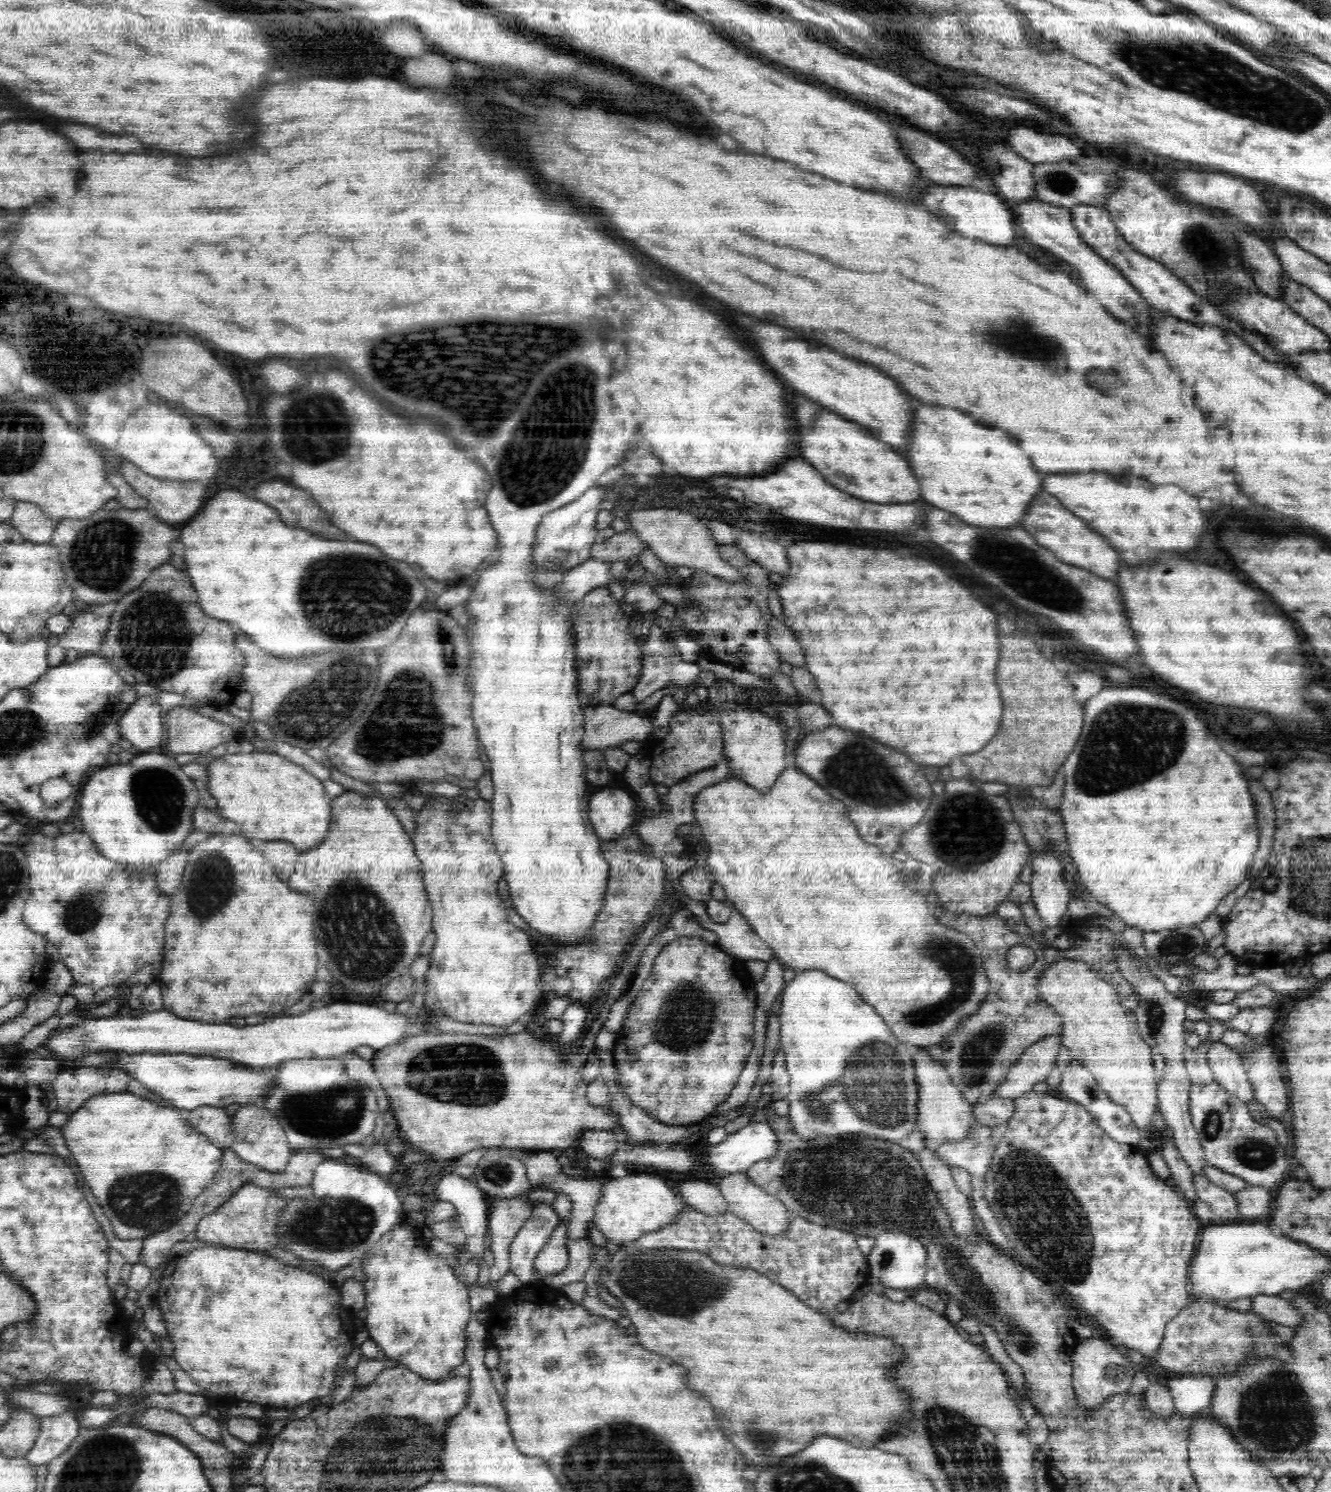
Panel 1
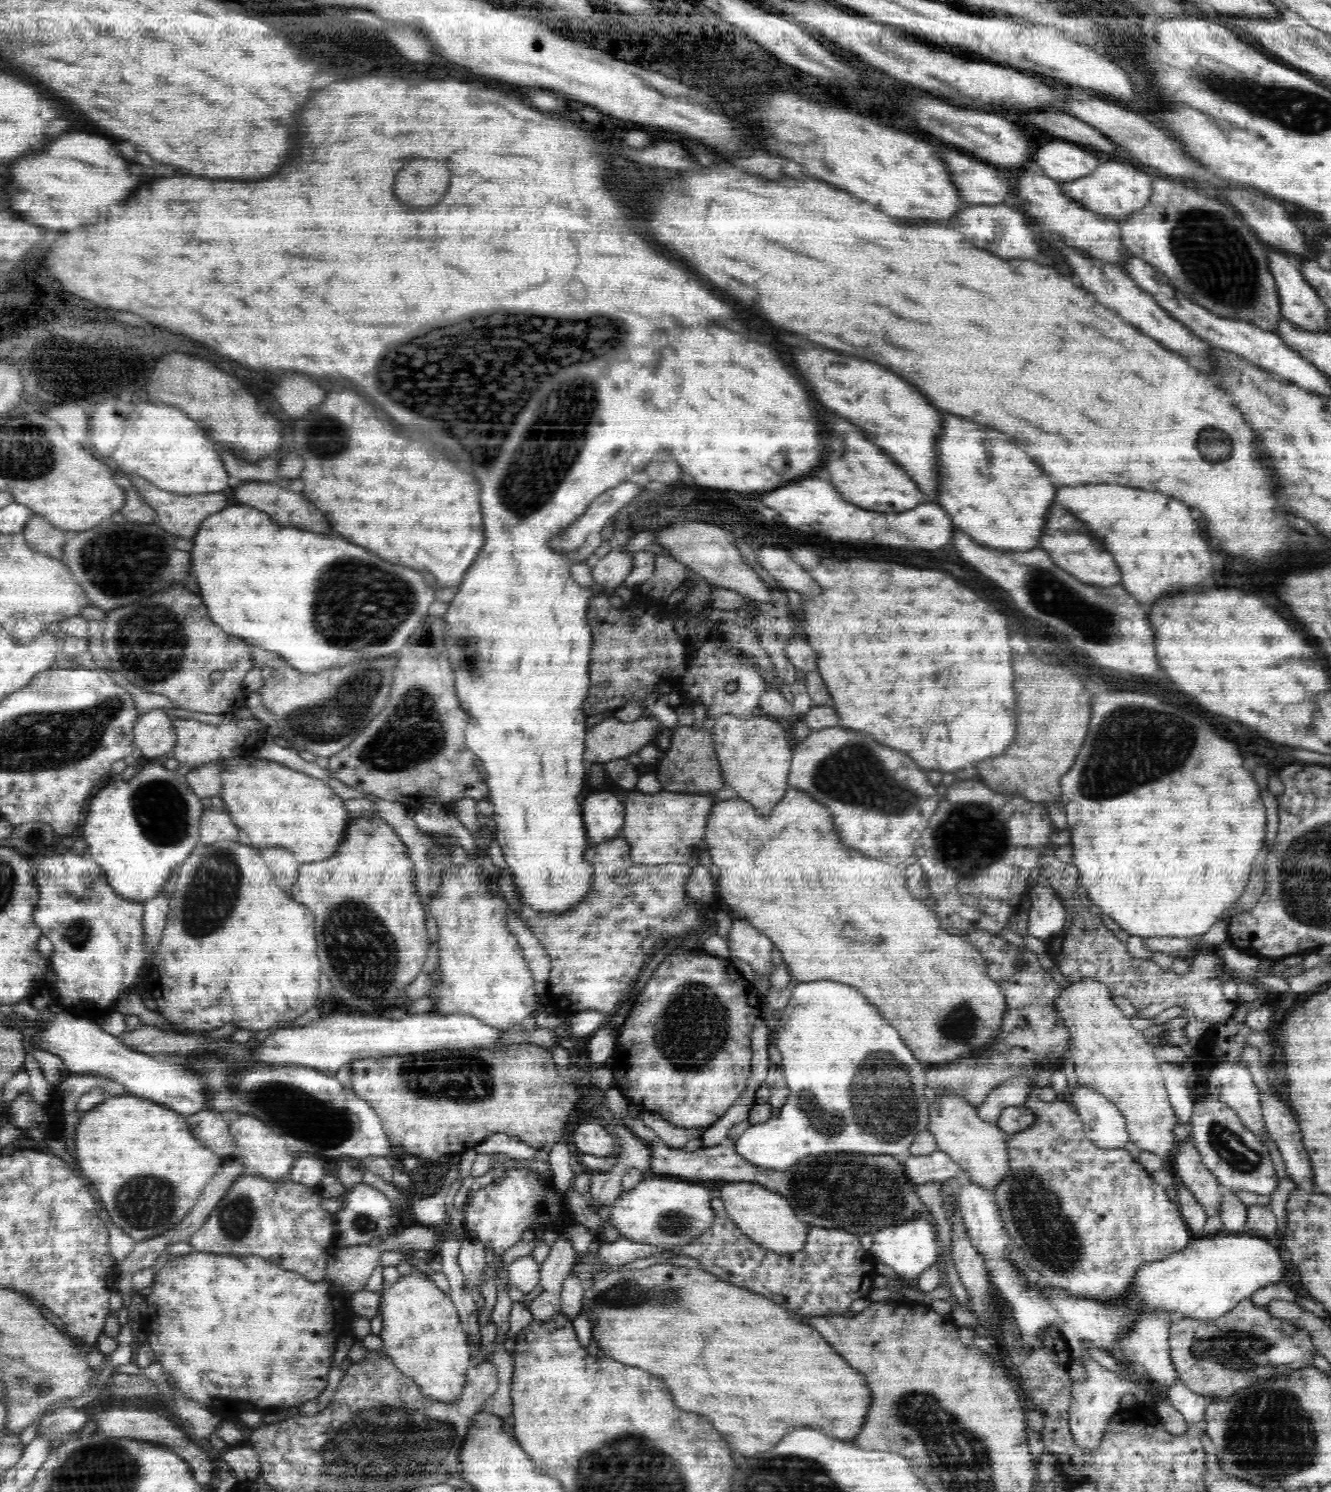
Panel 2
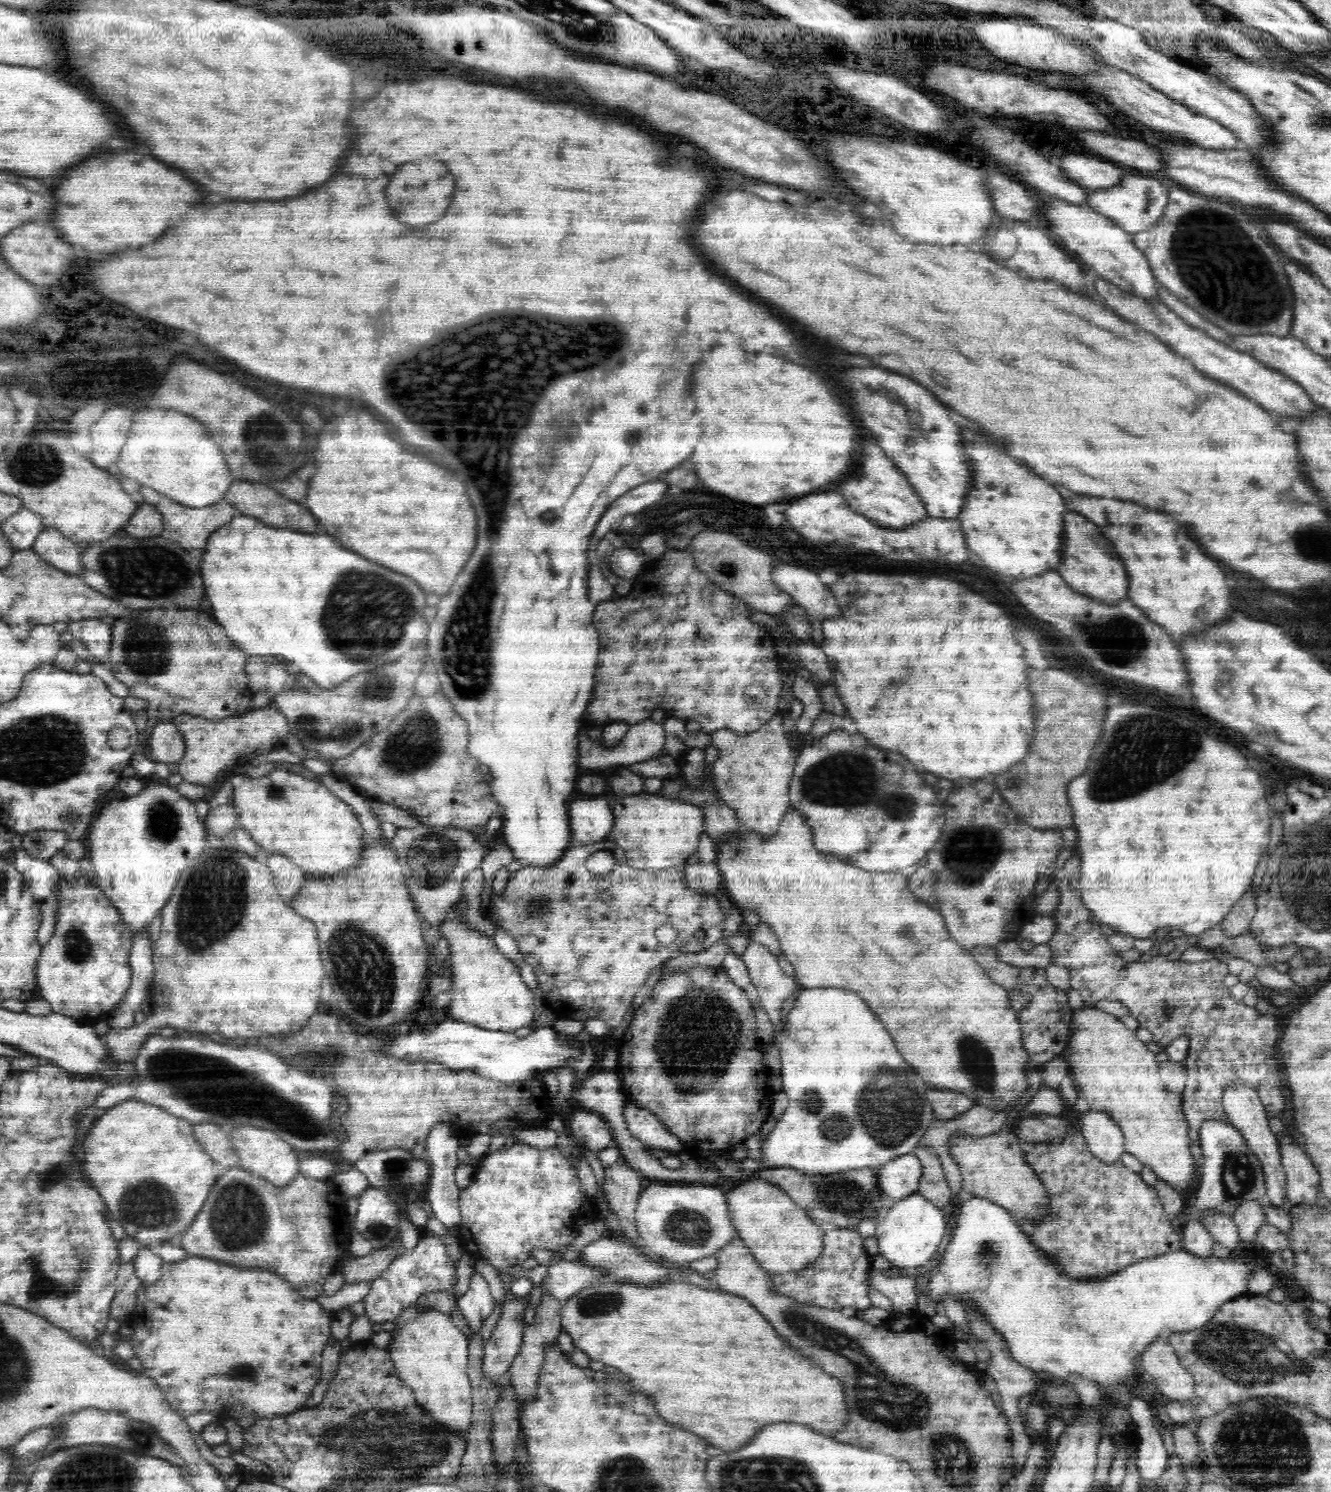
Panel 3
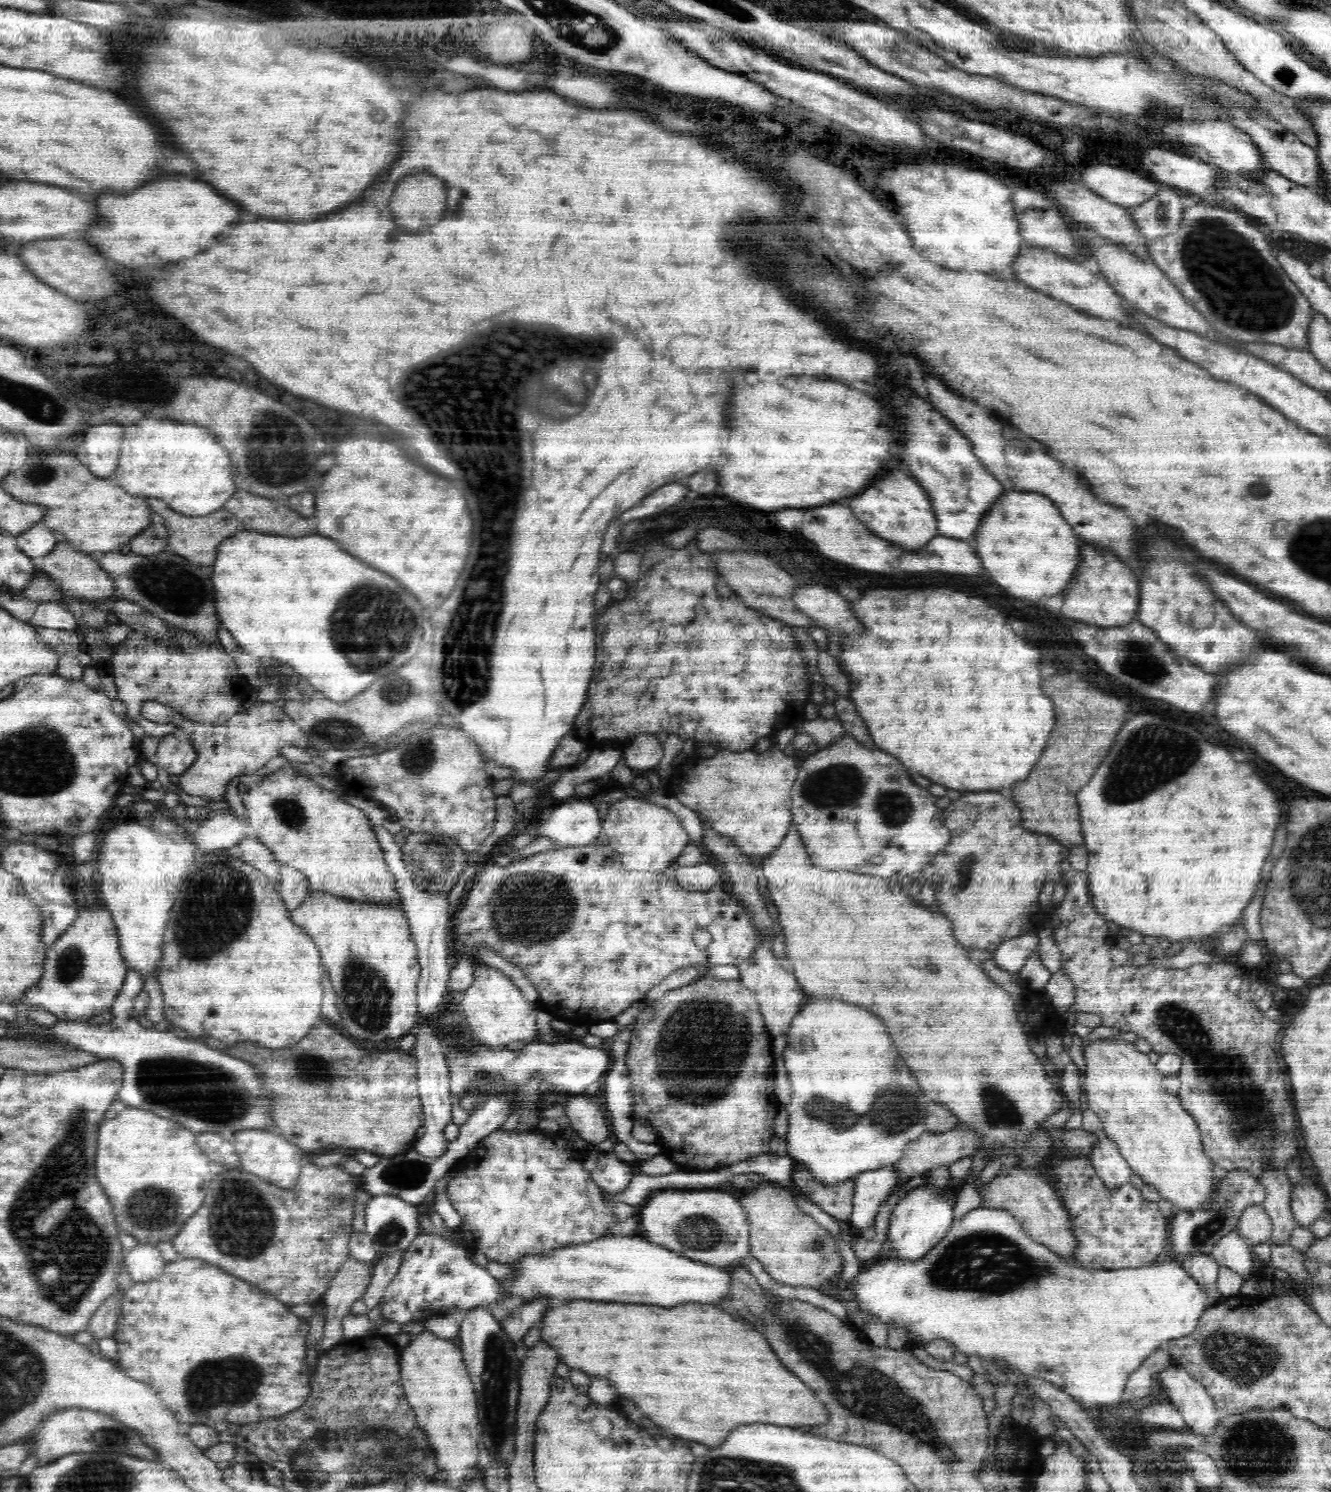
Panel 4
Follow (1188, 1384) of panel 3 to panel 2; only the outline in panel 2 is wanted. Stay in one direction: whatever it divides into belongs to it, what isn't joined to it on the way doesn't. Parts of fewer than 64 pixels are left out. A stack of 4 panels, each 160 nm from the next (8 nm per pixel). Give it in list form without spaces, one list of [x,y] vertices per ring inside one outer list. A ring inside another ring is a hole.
[[[1144,1310],[1134,1320],[1132,1328],[1118,1340],[1118,1347],[1130,1362],[1136,1362],[1150,1374],[1151,1379],[1168,1389],[1179,1381],[1179,1374],[1170,1358],[1169,1349],[1169,1328],[1174,1320],[1165,1310]]]

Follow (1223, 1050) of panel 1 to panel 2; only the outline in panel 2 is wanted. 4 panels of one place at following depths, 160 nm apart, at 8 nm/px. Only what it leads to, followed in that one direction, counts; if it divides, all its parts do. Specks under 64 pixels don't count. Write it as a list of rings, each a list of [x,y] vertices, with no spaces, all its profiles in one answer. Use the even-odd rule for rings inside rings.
[[[1221,1062],[1207,1073],[1208,1092],[1235,1110],[1239,1121],[1259,1140],[1266,1140],[1260,1091],[1244,1062]]]

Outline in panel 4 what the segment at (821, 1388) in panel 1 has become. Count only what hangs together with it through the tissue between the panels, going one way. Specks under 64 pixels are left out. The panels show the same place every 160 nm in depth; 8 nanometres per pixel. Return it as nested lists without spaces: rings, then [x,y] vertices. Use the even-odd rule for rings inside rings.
[[[572,1300],[567,1302],[553,1303],[544,1314],[540,1328],[540,1342],[545,1342],[556,1350],[558,1358],[562,1364],[566,1364],[570,1370],[582,1370],[588,1376],[596,1378],[608,1378],[614,1384],[614,1390],[632,1400],[636,1404],[636,1408],[646,1414],[650,1420],[654,1420],[658,1426],[668,1428],[672,1434],[688,1438],[688,1440],[696,1440],[702,1442],[706,1446],[718,1446],[722,1444],[722,1440],[728,1436],[730,1430],[742,1426],[742,1424],[750,1424],[752,1422],[768,1422],[768,1424],[778,1424],[778,1426],[796,1426],[796,1424],[806,1424],[806,1426],[816,1426],[816,1424],[824,1424],[828,1420],[828,1412],[826,1407],[820,1404],[814,1396],[814,1392],[802,1384],[796,1376],[792,1376],[780,1362],[778,1358],[772,1354],[770,1346],[760,1338],[760,1334],[752,1328],[752,1324],[748,1322],[738,1322],[734,1320],[730,1314],[726,1314],[724,1310],[716,1308],[716,1306],[698,1306],[698,1304],[684,1304],[678,1308],[662,1308],[662,1306],[642,1306],[642,1304],[606,1304],[606,1302],[596,1302],[596,1300]]]

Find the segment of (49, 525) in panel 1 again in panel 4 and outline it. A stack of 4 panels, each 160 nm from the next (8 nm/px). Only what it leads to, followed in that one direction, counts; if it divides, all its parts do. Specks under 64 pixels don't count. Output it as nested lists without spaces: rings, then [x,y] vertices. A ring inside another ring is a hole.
[[[59,541],[52,553],[46,557],[37,557],[32,559],[34,566],[41,572],[47,574],[55,580],[55,583],[61,590],[63,602],[70,604],[67,609],[72,612],[75,623],[79,628],[91,628],[92,630],[104,630],[108,626],[108,616],[115,599],[114,579],[110,573],[106,573],[98,564],[98,558],[83,554],[80,551],[73,550],[71,545]],[[90,600],[97,600],[98,604],[88,604]]]

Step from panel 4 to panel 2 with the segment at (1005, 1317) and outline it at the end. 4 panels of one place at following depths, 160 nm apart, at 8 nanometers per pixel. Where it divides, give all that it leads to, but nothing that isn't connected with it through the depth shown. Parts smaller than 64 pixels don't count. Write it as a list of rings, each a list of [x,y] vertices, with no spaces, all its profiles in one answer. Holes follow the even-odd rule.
[[[962,1181],[959,1186],[960,1194],[958,1198],[959,1210],[966,1229],[966,1234],[970,1239],[970,1244],[981,1256],[983,1256],[984,1270],[988,1276],[989,1283],[993,1286],[997,1298],[1005,1302],[1011,1315],[1014,1317],[1016,1326],[1021,1334],[1021,1350],[1030,1354],[1032,1350],[1042,1348],[1044,1330],[1046,1328],[1057,1328],[1061,1335],[1067,1340],[1067,1346],[1070,1346],[1071,1358],[1079,1360],[1080,1358],[1091,1358],[1086,1349],[1086,1342],[1093,1342],[1094,1346],[1104,1350],[1112,1351],[1118,1347],[1118,1340],[1122,1334],[1126,1334],[1134,1320],[1138,1318],[1140,1312],[1144,1310],[1165,1310],[1174,1319],[1182,1317],[1197,1318],[1198,1320],[1212,1320],[1218,1318],[1226,1312],[1230,1312],[1241,1300],[1250,1299],[1252,1294],[1259,1288],[1272,1283],[1280,1283],[1280,1278],[1284,1276],[1286,1265],[1279,1256],[1278,1245],[1276,1241],[1256,1236],[1254,1234],[1230,1234],[1221,1232],[1213,1237],[1202,1236],[1195,1238],[1186,1248],[1173,1252],[1166,1257],[1166,1260],[1143,1264],[1138,1269],[1135,1277],[1131,1280],[1131,1289],[1125,1299],[1118,1301],[1102,1302],[1090,1297],[1074,1297],[1068,1291],[1050,1285],[1042,1285],[1041,1289],[1036,1286],[1030,1286],[1023,1278],[1022,1273],[1014,1268],[1010,1261],[1010,1251],[1014,1244],[1010,1242],[1010,1237],[1004,1228],[1004,1221],[1000,1215],[1000,1209],[996,1205],[996,1195],[993,1191],[986,1191],[980,1185],[972,1184],[969,1181]]]

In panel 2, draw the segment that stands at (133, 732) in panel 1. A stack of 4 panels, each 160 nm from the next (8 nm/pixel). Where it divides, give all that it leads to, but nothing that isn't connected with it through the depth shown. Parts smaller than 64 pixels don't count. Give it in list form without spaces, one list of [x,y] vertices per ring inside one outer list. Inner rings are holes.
[[[154,708],[154,710],[138,716],[138,720],[134,724],[134,743],[136,743],[136,748],[142,751],[143,760],[163,760],[167,752],[174,750],[176,731],[173,721],[164,713],[162,708]]]

